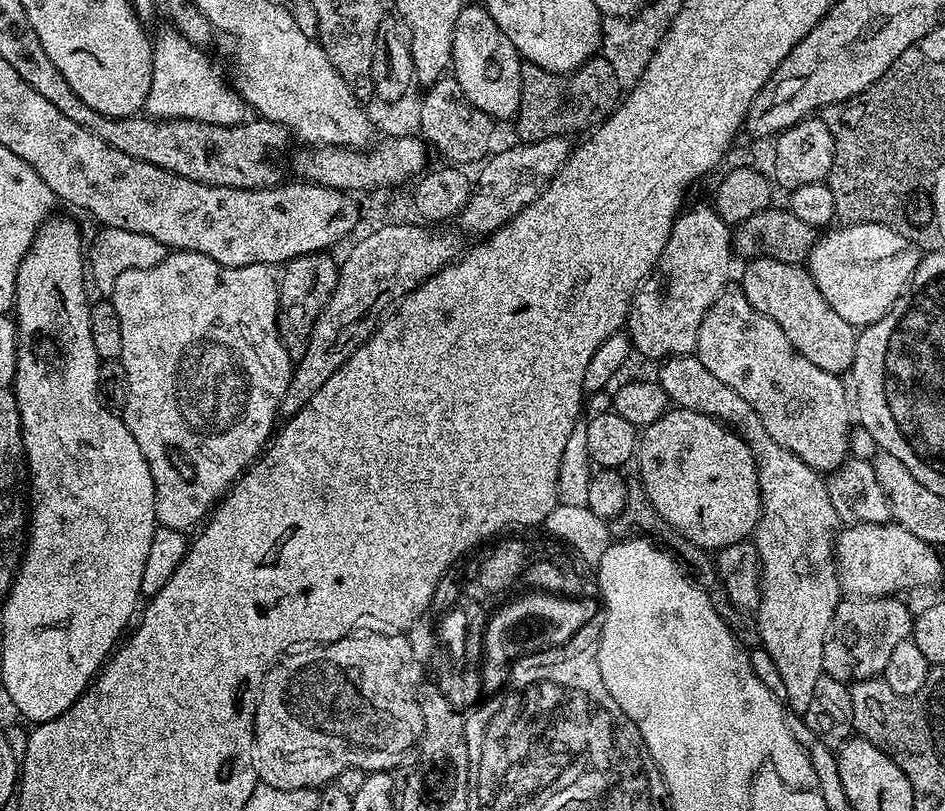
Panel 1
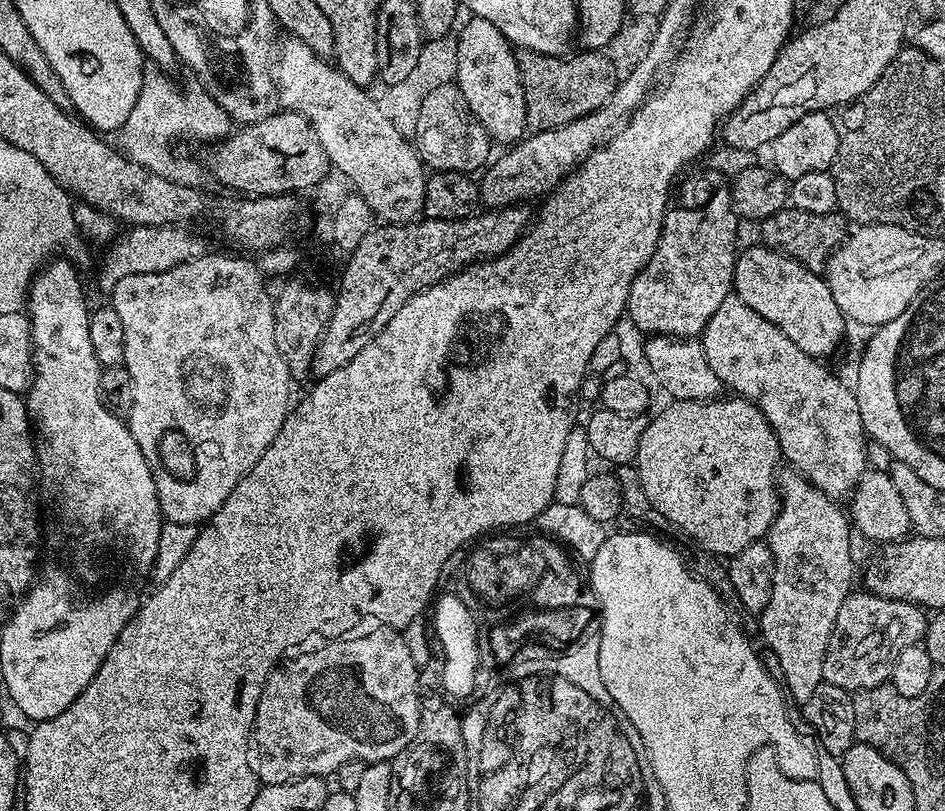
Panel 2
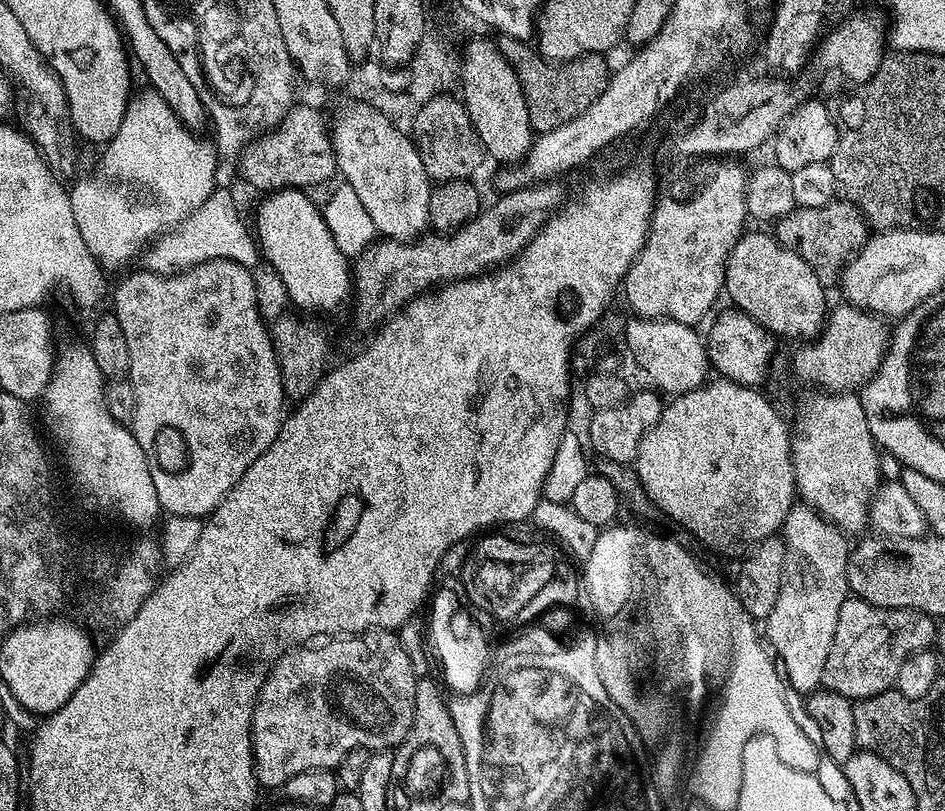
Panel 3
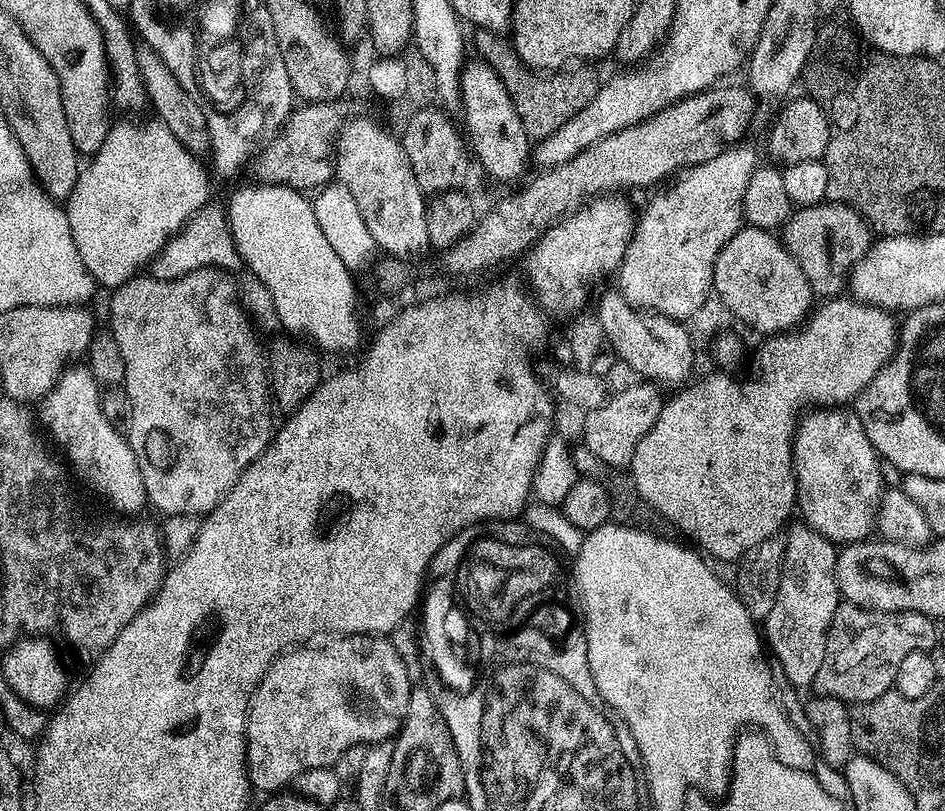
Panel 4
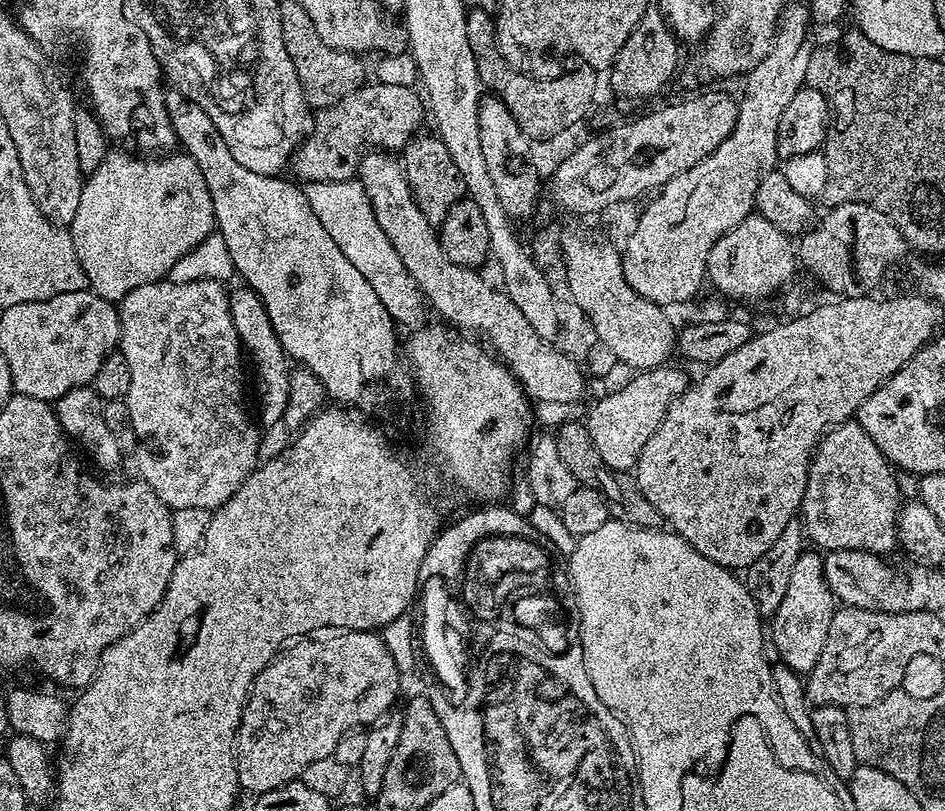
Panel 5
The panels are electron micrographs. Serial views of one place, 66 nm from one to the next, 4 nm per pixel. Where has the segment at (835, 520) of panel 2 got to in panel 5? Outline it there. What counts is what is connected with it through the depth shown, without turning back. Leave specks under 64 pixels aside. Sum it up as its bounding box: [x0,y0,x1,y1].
[770,550,838,674]

